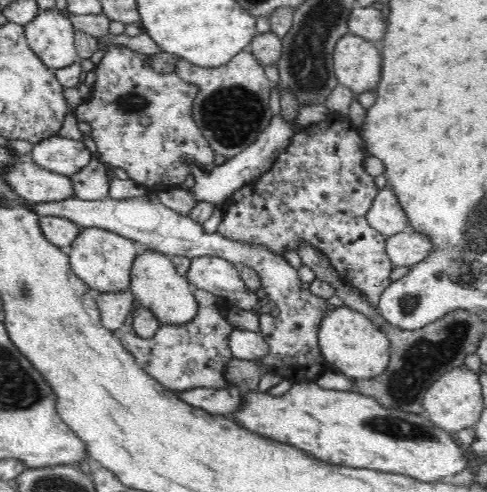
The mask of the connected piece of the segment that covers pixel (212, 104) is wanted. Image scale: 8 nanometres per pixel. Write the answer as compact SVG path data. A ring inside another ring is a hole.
M248 50L236 52L227 63L213 68L200 67L184 58L176 58L174 73L198 91L196 101L192 101L191 121L204 134L210 149L227 159L236 157L252 145L272 119L270 89L273 84L266 77L264 68Z

